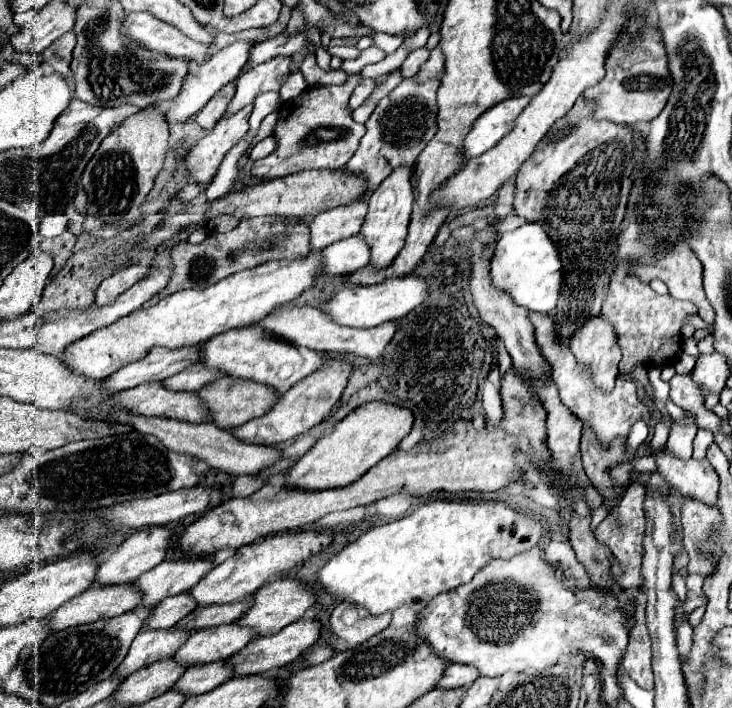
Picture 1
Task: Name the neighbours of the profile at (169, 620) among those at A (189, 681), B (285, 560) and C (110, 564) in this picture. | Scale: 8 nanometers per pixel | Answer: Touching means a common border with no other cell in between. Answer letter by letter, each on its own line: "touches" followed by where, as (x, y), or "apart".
A: apart
B: touches (193, 597)
C: apart

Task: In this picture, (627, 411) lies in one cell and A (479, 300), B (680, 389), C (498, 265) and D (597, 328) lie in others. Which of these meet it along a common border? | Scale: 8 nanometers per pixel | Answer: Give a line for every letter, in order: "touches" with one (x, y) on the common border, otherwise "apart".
A: touches (537, 343)
B: apart
C: touches (539, 312)
D: touches (591, 375)

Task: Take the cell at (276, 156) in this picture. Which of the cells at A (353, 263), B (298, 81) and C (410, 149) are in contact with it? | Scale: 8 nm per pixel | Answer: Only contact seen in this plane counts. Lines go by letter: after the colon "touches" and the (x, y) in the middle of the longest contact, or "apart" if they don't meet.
A: apart
B: touches (296, 96)
C: touches (356, 148)

